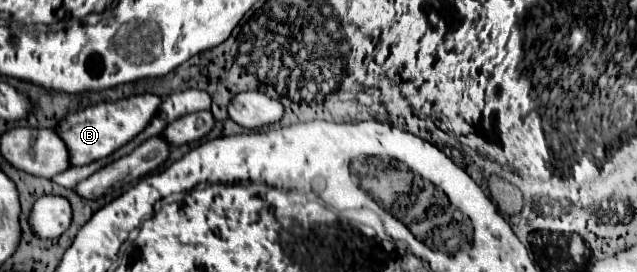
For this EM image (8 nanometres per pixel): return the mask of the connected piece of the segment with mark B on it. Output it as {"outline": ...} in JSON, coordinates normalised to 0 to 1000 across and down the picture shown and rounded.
{"outline":[[[223,342],[204,349],[201,364],[185,364],[179,379],[163,371],[154,386],[141,386],[122,415],[104,423],[88,467],[88,489],[100,511],[104,540],[110,548],[110,599],[135,607],[179,563],[182,548],[198,533],[207,504],[214,504],[235,452],[235,430],[242,430],[251,379],[254,364],[248,349]]]}

